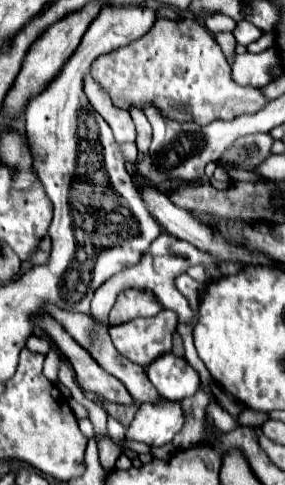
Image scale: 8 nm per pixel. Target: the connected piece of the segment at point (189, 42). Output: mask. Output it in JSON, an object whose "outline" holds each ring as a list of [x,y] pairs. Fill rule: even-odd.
{"outline":[[[161,17],[141,39],[113,53],[105,53],[91,65],[93,79],[111,97],[113,105],[125,111],[131,107],[155,107],[173,121],[207,125],[217,119],[231,121],[239,115],[257,113],[269,99],[259,87],[239,85],[231,79],[229,63],[213,35],[195,17]]]}

